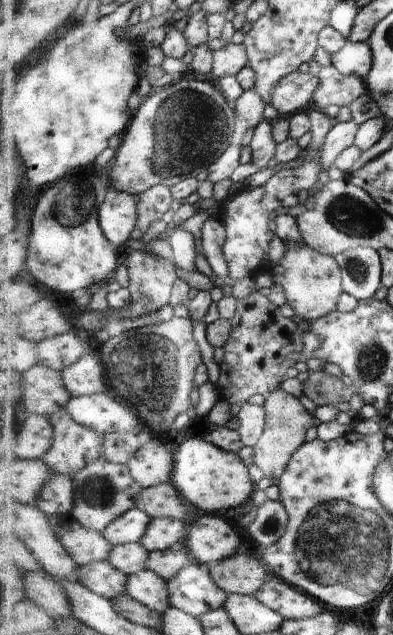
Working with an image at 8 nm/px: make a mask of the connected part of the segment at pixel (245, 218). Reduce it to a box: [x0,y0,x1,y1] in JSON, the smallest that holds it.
[222,145,324,280]

